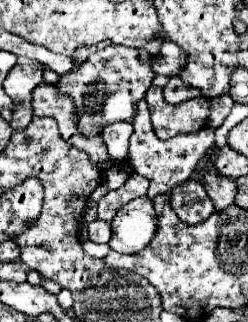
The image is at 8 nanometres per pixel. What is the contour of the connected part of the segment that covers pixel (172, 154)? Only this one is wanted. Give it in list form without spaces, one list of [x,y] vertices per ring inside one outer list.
[[[146,100],[138,102],[138,112],[136,112],[132,126],[134,126],[134,134],[130,136],[130,162],[136,173],[149,180],[150,188],[148,188],[147,196],[150,200],[156,198],[158,194],[170,192],[172,188],[176,188],[178,184],[184,184],[186,180],[190,180],[192,172],[198,166],[198,160],[202,160],[208,154],[208,150],[214,146],[214,130],[208,126],[194,134],[180,134],[178,138],[158,140],[150,126],[150,112],[148,112]]]

